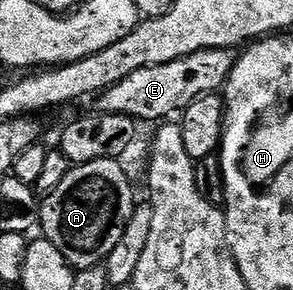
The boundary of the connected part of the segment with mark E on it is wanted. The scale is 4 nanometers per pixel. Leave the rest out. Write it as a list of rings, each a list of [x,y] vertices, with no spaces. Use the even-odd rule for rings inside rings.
[[[229,48],[199,50],[165,64],[155,64],[123,76],[115,85],[108,86],[99,95],[100,113],[126,114],[127,117],[142,123],[165,120],[168,114],[176,115],[186,110],[200,94],[216,94],[225,85],[229,73],[237,62],[238,55]],[[156,118],[161,118],[157,119]]]

